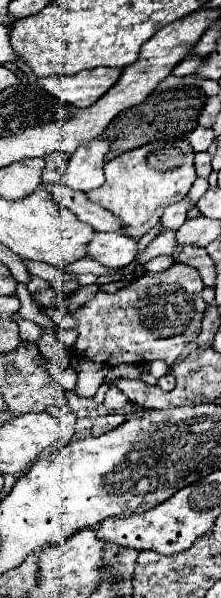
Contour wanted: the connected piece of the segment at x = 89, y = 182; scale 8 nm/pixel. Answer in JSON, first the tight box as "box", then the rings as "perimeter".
{"box":[62,139,110,193],"perimeter":[[[96,139],[84,147],[80,147],[72,157],[62,173],[62,181],[74,189],[88,193],[90,189],[98,189],[104,183],[104,161],[106,153],[110,151],[110,143],[104,139]]]}

